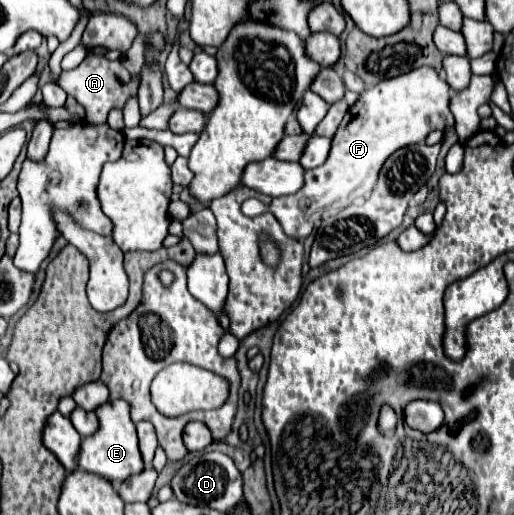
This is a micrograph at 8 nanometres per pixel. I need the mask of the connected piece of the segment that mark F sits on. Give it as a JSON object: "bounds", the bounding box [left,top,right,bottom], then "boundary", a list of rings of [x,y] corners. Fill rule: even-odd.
{"bounds":[241,66,454,240],"boundary":[[[422,66],[420,70],[412,70],[400,78],[380,82],[378,86],[364,90],[358,102],[348,110],[338,132],[334,134],[328,162],[316,170],[306,172],[302,190],[292,196],[274,198],[269,206],[256,198],[247,199],[242,203],[241,211],[245,216],[253,218],[270,210],[290,238],[304,240],[312,232],[314,222],[320,218],[326,206],[342,198],[346,198],[348,206],[354,198],[372,192],[380,166],[394,150],[400,146],[424,142],[432,130],[446,132],[452,126],[454,116],[450,112],[450,86],[436,70]]]}

